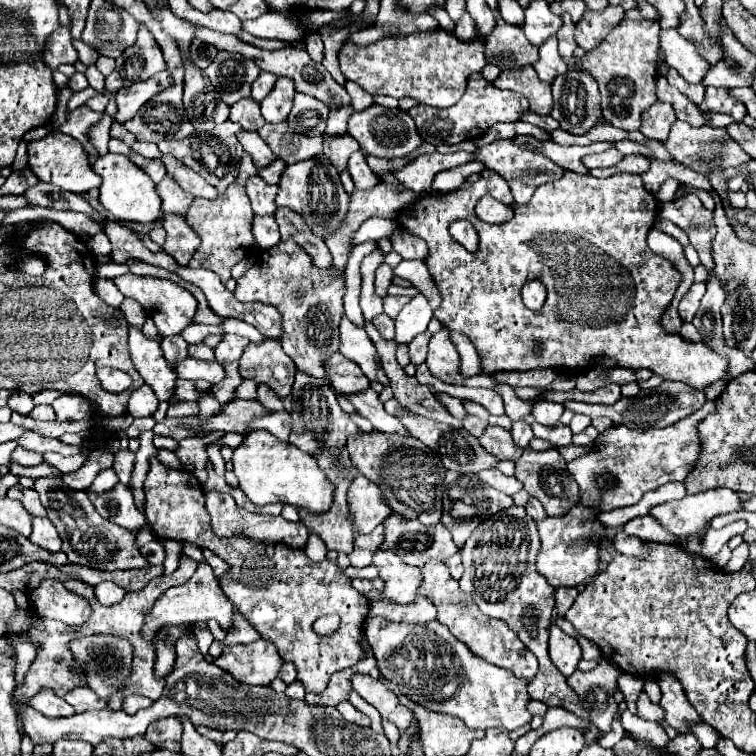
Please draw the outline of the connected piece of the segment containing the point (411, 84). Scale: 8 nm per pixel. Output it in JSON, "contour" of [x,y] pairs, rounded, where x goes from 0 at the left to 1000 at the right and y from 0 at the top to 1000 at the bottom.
{"contour":[[[586,38],[546,46],[509,46],[488,60],[454,54],[448,67],[448,89],[456,104],[470,107],[491,126],[517,126],[522,131],[544,128],[570,142],[602,139],[618,115],[620,99],[639,94],[642,86],[644,75],[639,49],[610,54],[602,44]]]}

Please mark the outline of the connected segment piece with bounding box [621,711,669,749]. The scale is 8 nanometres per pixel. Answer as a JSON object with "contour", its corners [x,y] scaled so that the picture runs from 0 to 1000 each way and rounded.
{"contour":[[[827,940],[821,946],[821,956],[827,962],[827,967],[845,978],[845,980],[858,980],[861,985],[866,985],[869,991],[880,991],[885,985],[885,975],[882,970],[874,964],[872,956],[861,956],[861,954],[853,954],[843,946],[837,946],[835,940]]]}

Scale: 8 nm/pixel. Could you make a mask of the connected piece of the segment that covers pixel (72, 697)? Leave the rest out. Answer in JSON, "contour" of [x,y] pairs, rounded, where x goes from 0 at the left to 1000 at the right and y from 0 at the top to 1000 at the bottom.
{"contour":[[[99,909],[83,922],[91,933],[99,935],[102,943],[110,943],[115,938],[136,938],[142,935],[126,917],[120,917],[115,909]]]}

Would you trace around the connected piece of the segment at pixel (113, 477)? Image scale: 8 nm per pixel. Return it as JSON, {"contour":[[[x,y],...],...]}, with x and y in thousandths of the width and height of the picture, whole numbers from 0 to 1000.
{"contour":[[[139,620],[139,623],[134,623],[134,626],[128,628],[128,634],[123,636],[120,647],[123,647],[126,652],[134,652],[134,649],[149,647],[155,639],[157,639],[157,631],[155,631],[152,620]]]}

